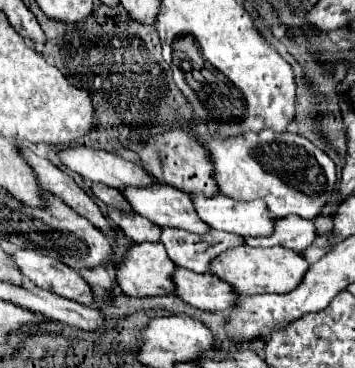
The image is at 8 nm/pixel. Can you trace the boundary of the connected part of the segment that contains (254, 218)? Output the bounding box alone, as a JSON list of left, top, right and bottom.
[193,196,275,236]

